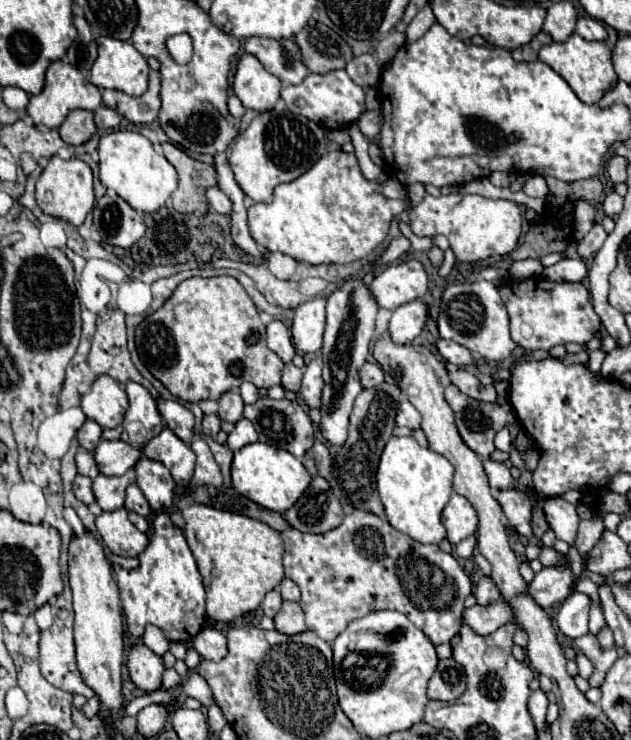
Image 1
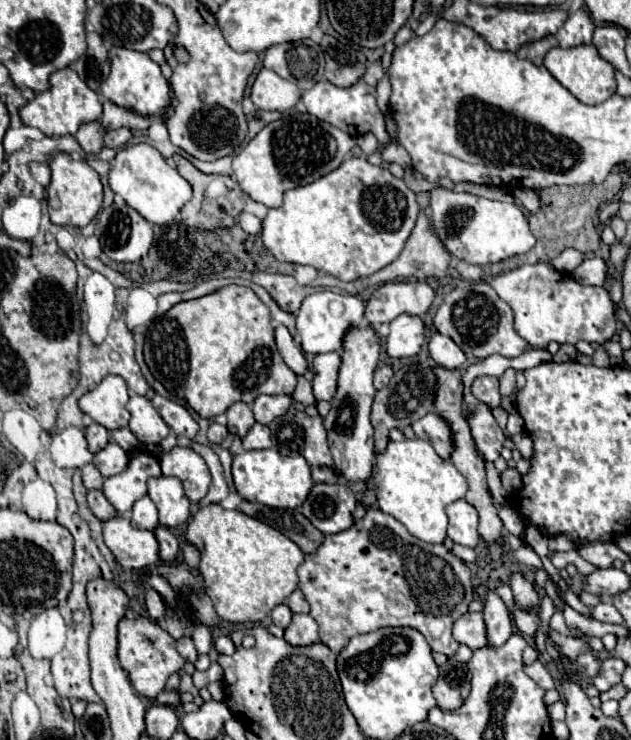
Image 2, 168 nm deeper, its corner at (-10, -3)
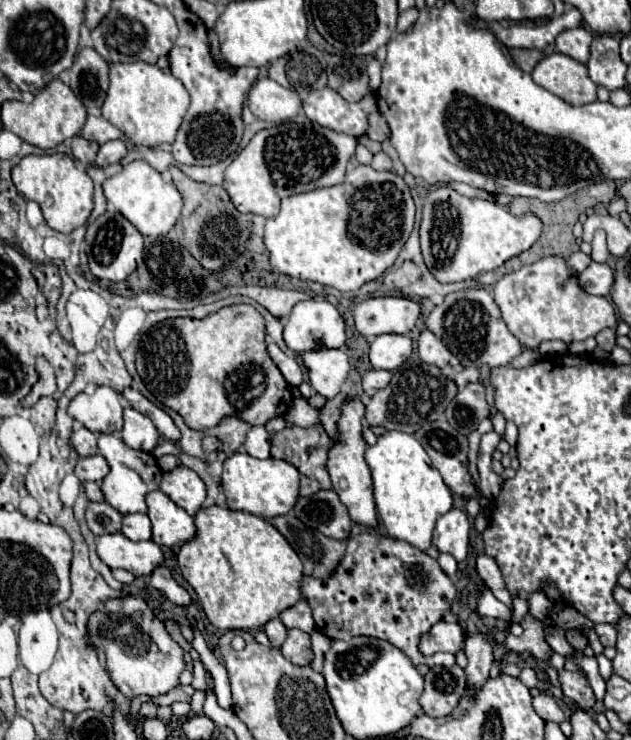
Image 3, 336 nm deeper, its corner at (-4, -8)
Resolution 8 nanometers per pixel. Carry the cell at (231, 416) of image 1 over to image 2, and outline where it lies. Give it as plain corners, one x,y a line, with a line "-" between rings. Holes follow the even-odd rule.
235,403
235,405
231,405
225,415
227,415
227,429
229,429
233,435
241,437
241,439
247,435
247,431
249,431
251,425
255,423
251,407
245,405
245,403

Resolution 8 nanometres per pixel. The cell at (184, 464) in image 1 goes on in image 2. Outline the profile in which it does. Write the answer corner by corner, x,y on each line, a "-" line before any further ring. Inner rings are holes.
175,447
161,455
161,469
165,477
177,477
183,483
185,495
191,501
201,501
211,485
211,473
205,461
191,447

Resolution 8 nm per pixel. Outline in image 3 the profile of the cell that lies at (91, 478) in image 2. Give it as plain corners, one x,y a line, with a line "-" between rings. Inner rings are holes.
83,482
83,488
85,488
85,494
91,502
103,502
103,492
97,482

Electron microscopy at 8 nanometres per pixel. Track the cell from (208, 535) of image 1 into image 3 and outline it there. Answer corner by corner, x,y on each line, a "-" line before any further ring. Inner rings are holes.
209,506
195,514
195,536
185,542
177,554
183,578
193,586
197,598
209,618
219,630
257,630
271,618
277,618
285,608
293,606
299,598
299,580
303,564
289,542
261,516
249,512
235,512
229,508

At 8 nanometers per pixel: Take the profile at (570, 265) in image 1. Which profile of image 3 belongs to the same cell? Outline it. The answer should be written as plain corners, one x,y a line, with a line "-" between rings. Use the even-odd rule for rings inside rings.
591,262
577,278
579,278
579,286
587,294
595,294
595,296
607,296
613,286
611,268
607,264
599,264
599,262

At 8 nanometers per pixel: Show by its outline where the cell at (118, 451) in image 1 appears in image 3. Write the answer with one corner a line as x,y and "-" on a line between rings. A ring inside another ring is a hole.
101,454
79,458
79,462
75,466
75,474
79,476
81,482
87,482
87,480
101,482
107,476
107,472
109,472
109,464

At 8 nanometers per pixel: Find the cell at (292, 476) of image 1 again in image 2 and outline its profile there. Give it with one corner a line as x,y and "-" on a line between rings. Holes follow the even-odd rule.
261,449
261,451
245,451
233,457
233,483
237,493
247,499
275,509
295,509
301,507
307,499
307,493
313,487
311,469
305,457
283,457
275,449

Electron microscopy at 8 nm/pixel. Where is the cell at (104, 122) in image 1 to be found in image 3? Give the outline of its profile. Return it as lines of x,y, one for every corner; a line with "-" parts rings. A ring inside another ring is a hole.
109,140
109,142
101,144
95,162
97,162
97,166
105,168
105,166
109,166
109,164
119,162
125,154
127,154
127,148
125,148
123,140

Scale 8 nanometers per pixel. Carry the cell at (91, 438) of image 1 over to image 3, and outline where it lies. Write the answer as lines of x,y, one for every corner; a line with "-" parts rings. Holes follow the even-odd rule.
79,428
71,436
71,446
77,450
77,454
81,458
93,456
93,454
97,454
97,436
93,432
89,432
87,428

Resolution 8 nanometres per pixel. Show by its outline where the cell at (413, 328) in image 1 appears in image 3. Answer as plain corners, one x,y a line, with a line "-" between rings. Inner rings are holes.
381,334
369,350
369,362
377,370
393,370
401,366
413,352
413,342
407,334

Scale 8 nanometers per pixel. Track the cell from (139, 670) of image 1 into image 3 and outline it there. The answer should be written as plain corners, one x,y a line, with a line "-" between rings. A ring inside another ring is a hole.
137,596
109,600
103,604
101,610
91,614
89,640
103,652
105,666
109,668
113,684
127,698
157,698
175,688
179,682
179,674
185,670
183,650
169,636
165,624
155,618
147,602

